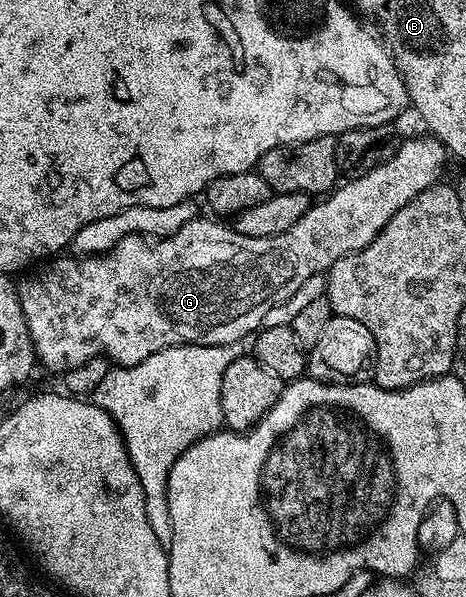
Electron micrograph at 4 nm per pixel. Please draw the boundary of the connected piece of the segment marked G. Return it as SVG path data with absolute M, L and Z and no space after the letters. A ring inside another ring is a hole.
M434 137L426 138L404 138L393 158L385 161L380 167L369 173L352 178L347 181L344 187L342 185L336 186L326 197L312 202L311 208L305 213L305 217L301 217L301 221L297 221L297 225L293 225L293 229L289 229L277 237L245 237L241 233L237 233L234 226L227 224L226 227L223 224L226 222L216 221L214 218L211 218L211 220L197 217L193 221L189 221L189 225L181 225L181 229L177 229L175 235L159 237L154 242L148 241L142 234L136 233L125 236L122 241L106 253L74 257L75 259L52 258L46 265L35 269L40 269L40 271L32 270L30 272L32 275L24 283L20 282L17 287L19 304L25 317L25 325L29 329L31 344L35 346L36 360L42 366L44 363L51 371L71 371L74 367L85 366L94 355L104 355L105 358L112 359L110 361L112 364L128 367L129 365L137 365L137 361L145 361L145 357L153 357L153 353L161 353L161 349L169 349L170 347L184 349L191 349L190 347L227 347L230 343L245 338L247 334L250 336L252 333L258 332L263 327L265 313L269 313L269 309L273 309L273 305L293 297L293 293L297 293L297 289L301 289L301 285L305 285L305 281L309 281L309 277L322 275L330 271L332 265L341 257L365 249L365 245L369 245L369 241L373 241L373 237L377 237L377 233L381 233L381 229L385 229L385 225L389 225L389 221L393 217L393 213L397 213L397 209L409 205L409 201L413 201L413 197L417 197L417 193L434 187L436 183L440 182L442 175L439 174L442 173L447 159L449 160L449 152L441 140Z

